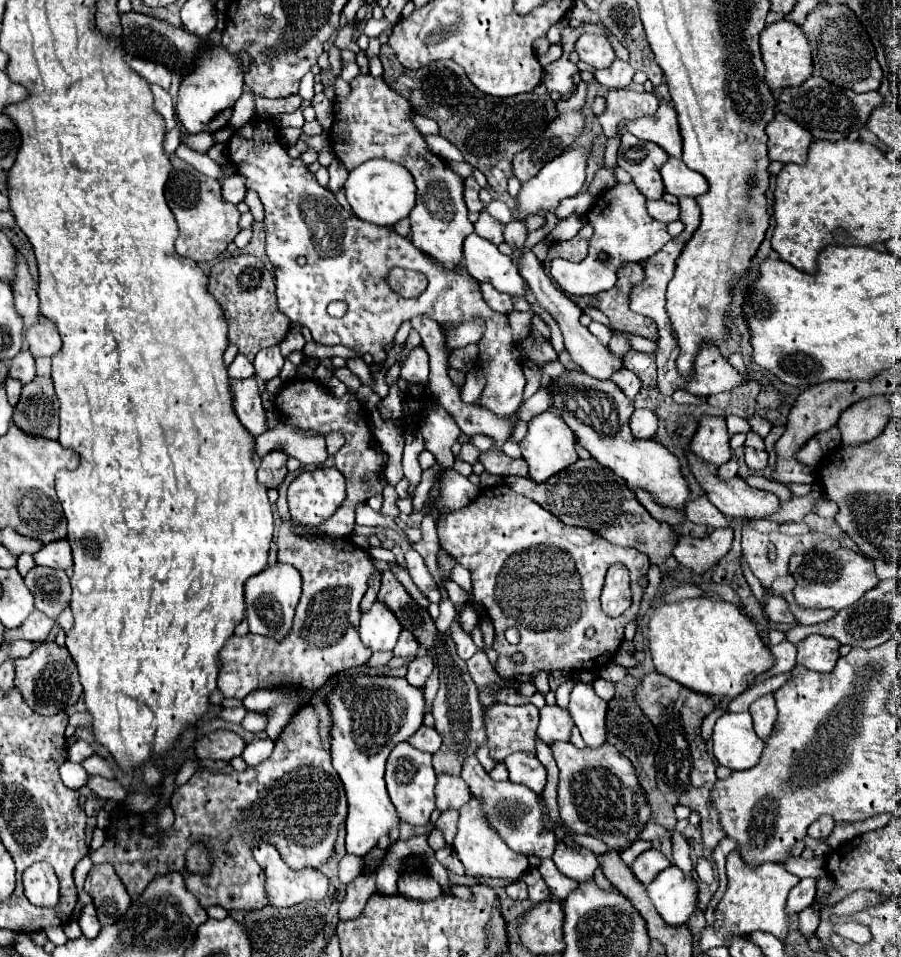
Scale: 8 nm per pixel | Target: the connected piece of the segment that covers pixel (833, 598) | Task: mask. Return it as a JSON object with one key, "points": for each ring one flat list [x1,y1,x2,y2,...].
{"points":[[834,547,834,549,814,549,802,557,802,563,792,571,796,579,796,587,792,591,796,605,804,609,826,609,832,607,836,611,850,607,856,603,866,591,878,585,878,575,874,571,874,563,850,549]]}

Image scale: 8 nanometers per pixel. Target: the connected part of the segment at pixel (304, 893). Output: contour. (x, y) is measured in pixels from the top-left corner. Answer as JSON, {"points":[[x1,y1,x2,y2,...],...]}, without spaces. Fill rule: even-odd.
{"points":[[256,843,252,855,268,877,266,891,270,905,292,907,302,901,322,901,328,895,328,877,316,869,292,873,284,865,276,847,268,843]]}

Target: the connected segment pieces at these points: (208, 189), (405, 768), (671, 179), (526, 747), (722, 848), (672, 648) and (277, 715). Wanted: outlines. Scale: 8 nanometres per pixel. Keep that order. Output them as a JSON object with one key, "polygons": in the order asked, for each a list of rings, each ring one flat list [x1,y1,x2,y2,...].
{"polygons":[[[176,153,170,155,170,161,174,169,166,183,166,201,180,227,180,235,176,239,176,253,196,263,214,261,240,233,240,211,236,209,236,205,222,199,220,181,202,175,192,165,184,163]],[[398,743,386,763,386,785,390,799,402,821,412,825,428,825,430,813,436,809,436,773,432,769,432,755,410,747,408,743]],[[668,159,660,169,662,181,668,193,676,197,698,197,708,191,704,175,688,169,682,159]],[[496,703,492,717,488,717,488,747,490,757,502,763,504,757,516,751,534,753,534,735,538,727,538,707,518,705,510,707]],[[724,837,722,841,720,841,720,843,716,846,716,849,714,849,712,852,712,857,717,868,719,887,704,913,707,925,712,925,714,923,714,911,718,903,722,900,727,889,728,880,725,868,726,856,736,848,736,842,728,839,728,837]],[[692,597,680,603,656,605,648,621,648,643,656,671,692,691,702,691,708,695,726,695,732,699,746,691,748,683,756,675,770,669,774,661,770,649,760,639,760,633,752,619,740,607,726,601,712,601,710,597]],[[260,689,252,691,244,697,244,705,248,711,266,711,268,713,268,727,266,733,270,739,276,741,276,737,282,733,284,725,290,721,290,717,304,705,296,697,292,697,296,691,292,689]]]}

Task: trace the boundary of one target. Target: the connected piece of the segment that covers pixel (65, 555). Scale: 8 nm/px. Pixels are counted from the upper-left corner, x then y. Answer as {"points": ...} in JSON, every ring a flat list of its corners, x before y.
{"points":[[68,541,48,543,40,551,36,551,32,557,36,565,46,565,52,569,66,569,72,565,72,551]]}

